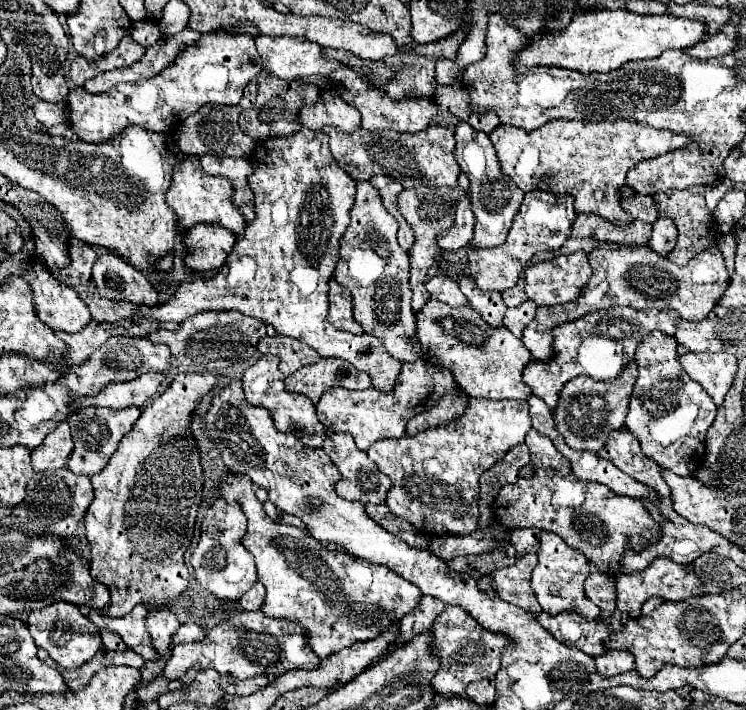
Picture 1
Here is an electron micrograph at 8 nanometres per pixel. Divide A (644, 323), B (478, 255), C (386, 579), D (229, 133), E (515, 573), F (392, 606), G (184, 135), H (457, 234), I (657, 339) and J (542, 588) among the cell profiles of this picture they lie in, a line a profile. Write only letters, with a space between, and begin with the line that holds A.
A
B
C F
D G
E
H
I
J

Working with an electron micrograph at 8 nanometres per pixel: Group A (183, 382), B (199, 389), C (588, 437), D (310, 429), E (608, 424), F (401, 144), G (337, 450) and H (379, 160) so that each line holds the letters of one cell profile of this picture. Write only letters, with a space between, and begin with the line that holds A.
A B
C E
D
F H
G

